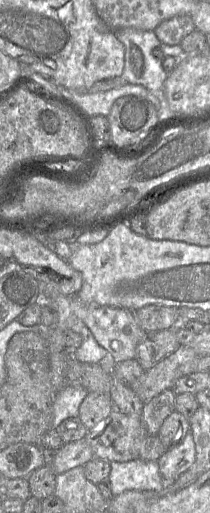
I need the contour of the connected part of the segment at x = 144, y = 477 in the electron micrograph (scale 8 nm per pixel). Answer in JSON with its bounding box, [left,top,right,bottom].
[108,458,167,497]

